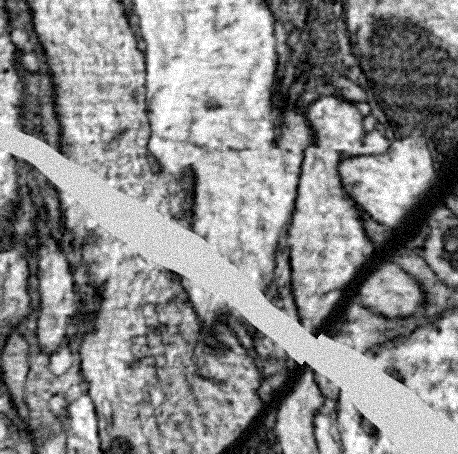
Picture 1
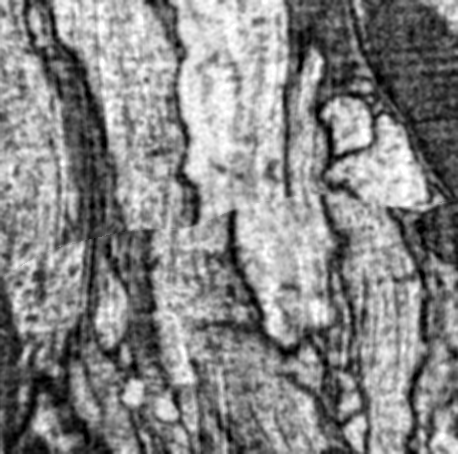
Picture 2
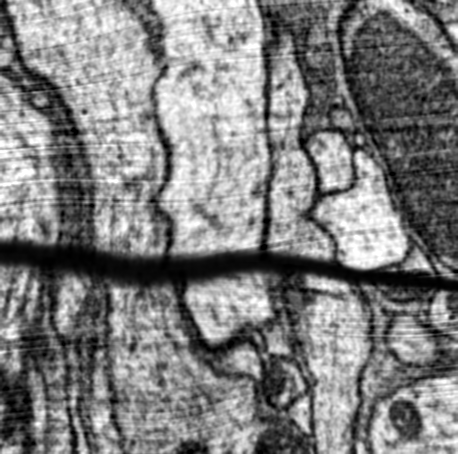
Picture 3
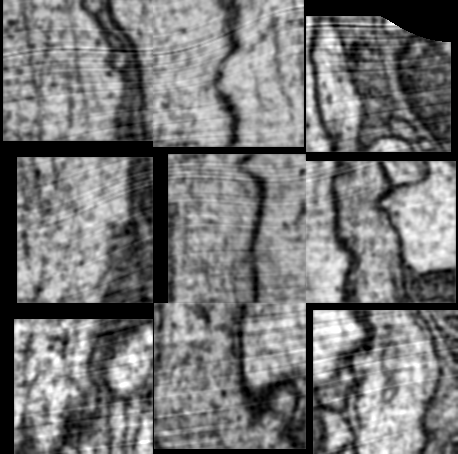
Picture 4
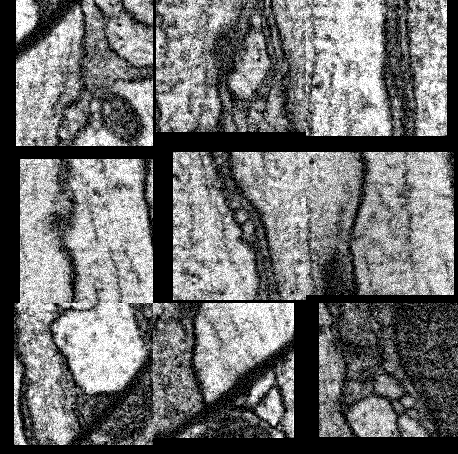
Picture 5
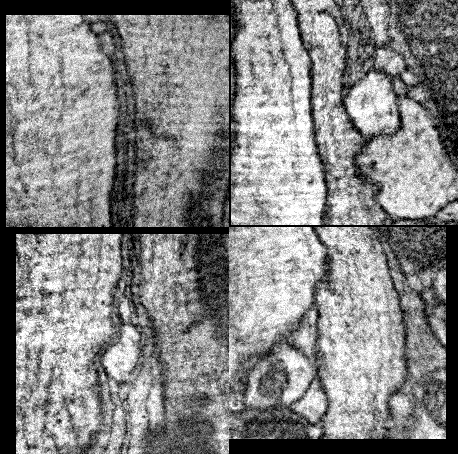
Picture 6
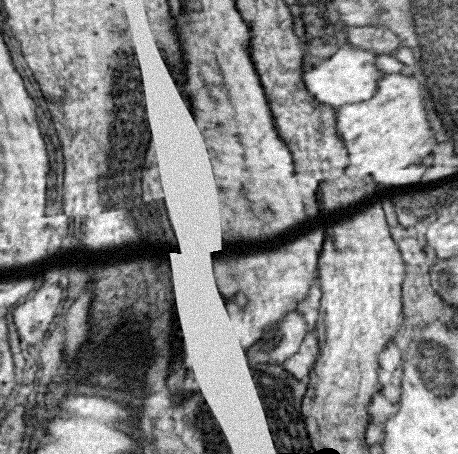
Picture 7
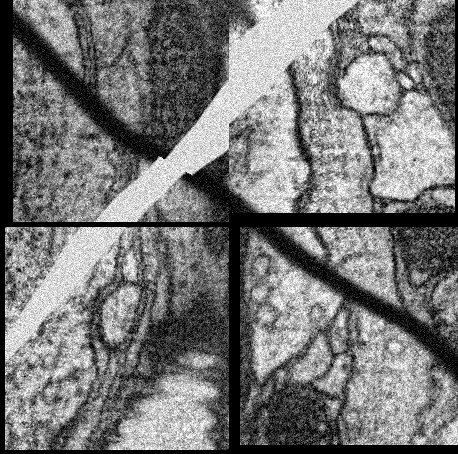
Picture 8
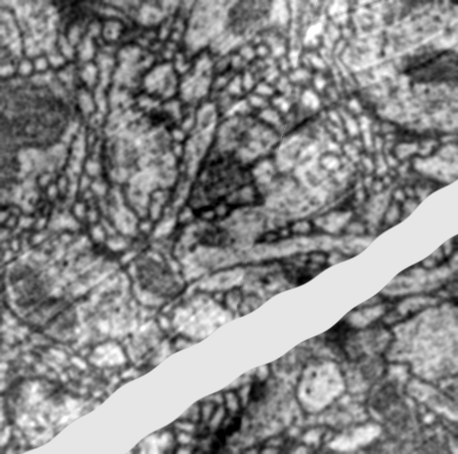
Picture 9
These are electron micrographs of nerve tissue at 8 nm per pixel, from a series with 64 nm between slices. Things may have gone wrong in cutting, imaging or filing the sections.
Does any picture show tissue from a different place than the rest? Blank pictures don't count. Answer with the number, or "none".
9

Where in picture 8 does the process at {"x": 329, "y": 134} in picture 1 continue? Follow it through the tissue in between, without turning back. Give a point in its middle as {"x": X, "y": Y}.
{"x": 371, "y": 85}

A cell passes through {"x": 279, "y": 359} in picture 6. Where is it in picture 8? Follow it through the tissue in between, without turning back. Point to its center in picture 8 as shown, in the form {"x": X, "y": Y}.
{"x": 314, "y": 364}

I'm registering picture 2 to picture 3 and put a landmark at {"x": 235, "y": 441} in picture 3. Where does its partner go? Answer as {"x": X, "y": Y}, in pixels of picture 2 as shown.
{"x": 299, "y": 450}

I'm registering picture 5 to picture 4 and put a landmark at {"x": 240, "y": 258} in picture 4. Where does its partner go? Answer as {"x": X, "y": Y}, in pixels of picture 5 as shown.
{"x": 331, "y": 247}

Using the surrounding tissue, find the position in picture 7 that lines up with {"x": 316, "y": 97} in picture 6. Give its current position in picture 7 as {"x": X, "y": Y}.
{"x": 265, "y": 73}

